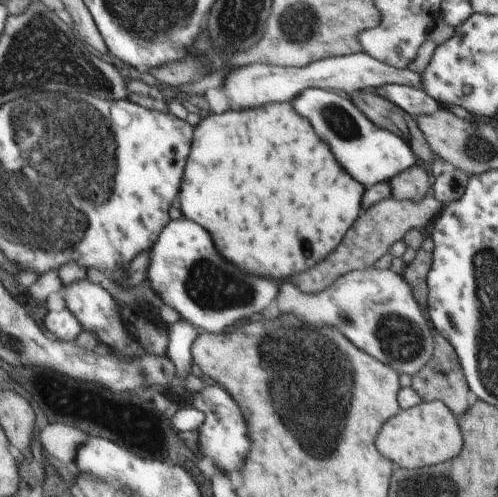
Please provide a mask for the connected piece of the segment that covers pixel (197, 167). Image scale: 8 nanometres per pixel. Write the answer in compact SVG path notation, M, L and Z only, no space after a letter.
M270 104L264 108L242 110L242 112L228 110L224 114L212 113L203 118L195 127L195 142L192 143L191 158L188 159L184 171L183 187L180 189L181 214L194 222L200 220L200 224L204 224L204 228L208 228L208 232L212 232L212 236L216 236L216 248L220 248L220 252L224 252L224 256L228 256L228 260L232 260L236 266L244 268L244 272L264 276L264 278L290 278L292 274L304 272L304 270L312 268L314 264L318 264L318 260L323 261L332 254L340 246L348 229L361 215L364 185L352 180L340 168L340 164L332 156L330 148L322 140L318 140L312 126L304 118L300 118L290 104Z

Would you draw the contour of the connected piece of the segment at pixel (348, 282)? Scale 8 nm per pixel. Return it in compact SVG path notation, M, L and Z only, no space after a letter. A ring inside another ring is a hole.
M375 266L356 269L319 293L302 292L292 282L284 282L280 288L278 308L282 314L294 314L314 328L340 331L360 350L387 364L399 375L415 375L432 358L436 332L429 327L412 287L394 270Z

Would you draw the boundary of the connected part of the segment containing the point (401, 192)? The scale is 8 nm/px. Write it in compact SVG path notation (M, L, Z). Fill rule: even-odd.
M414 163L388 180L394 198L421 199L430 193L432 176L422 164Z

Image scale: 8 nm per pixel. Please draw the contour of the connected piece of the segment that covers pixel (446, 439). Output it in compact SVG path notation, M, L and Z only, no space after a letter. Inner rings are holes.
M424 401L416 406L400 409L382 426L376 440L378 450L402 468L419 469L438 462L452 461L463 449L463 434L457 415L442 401Z

